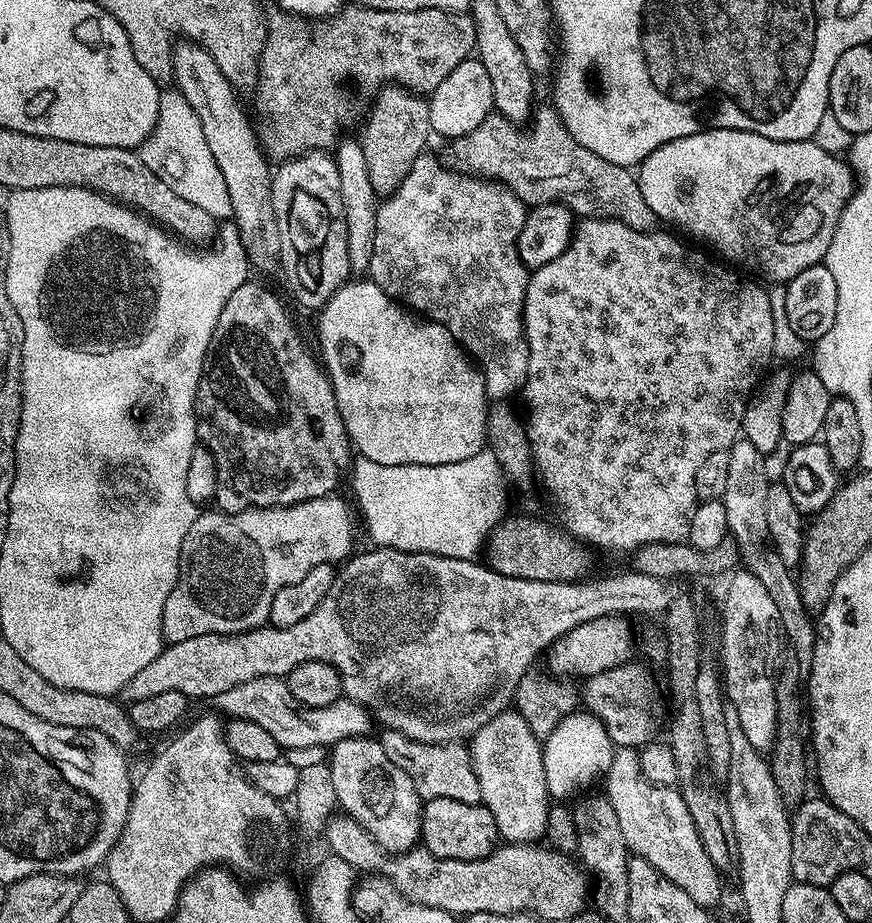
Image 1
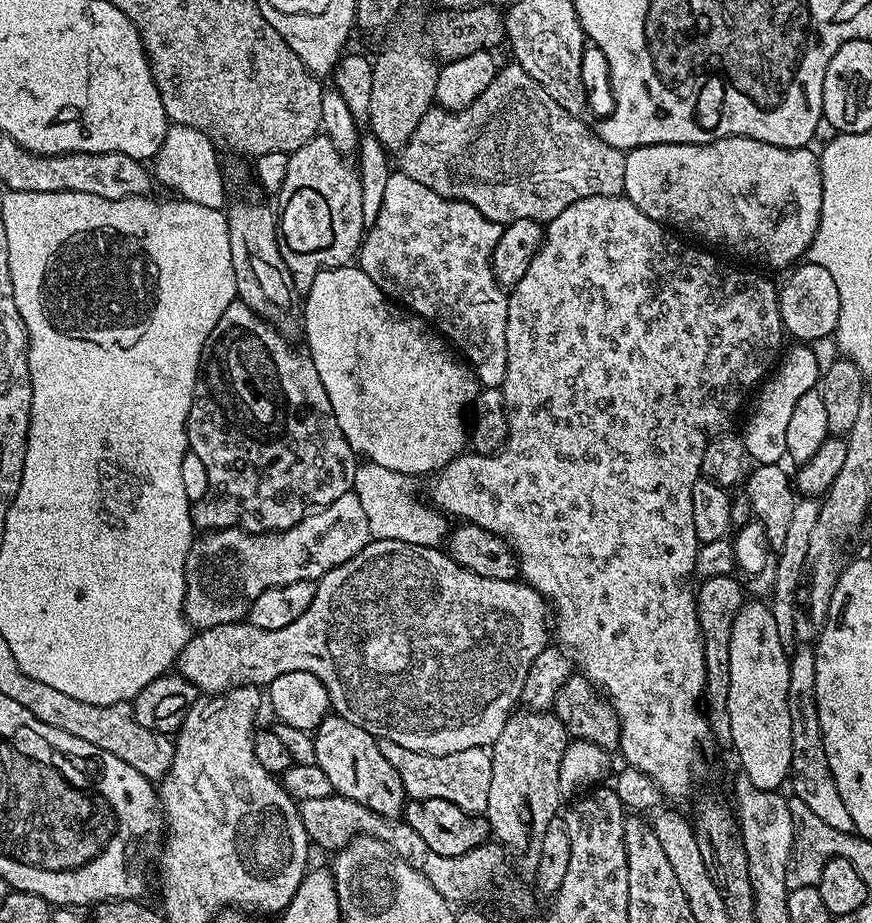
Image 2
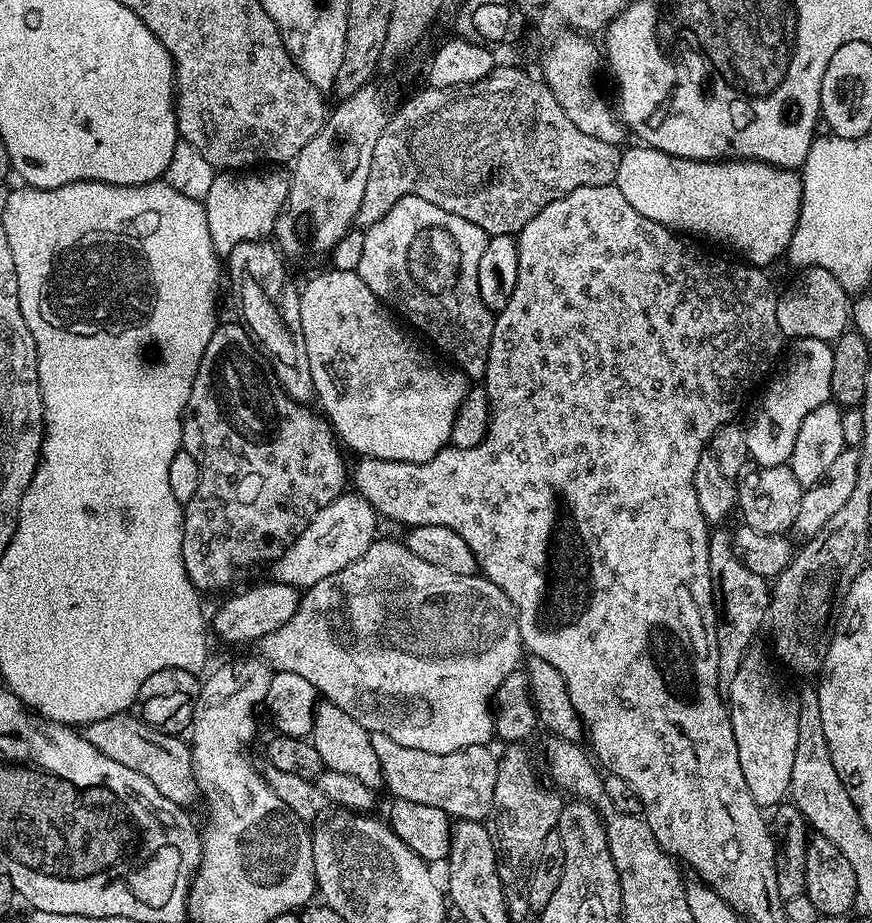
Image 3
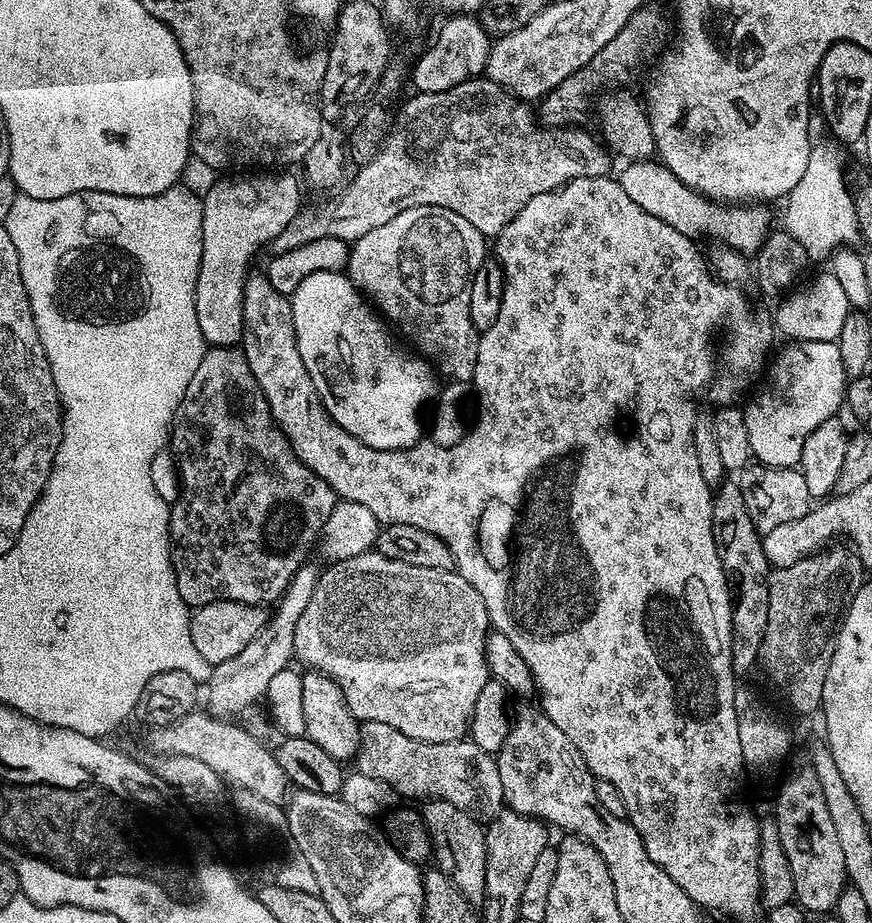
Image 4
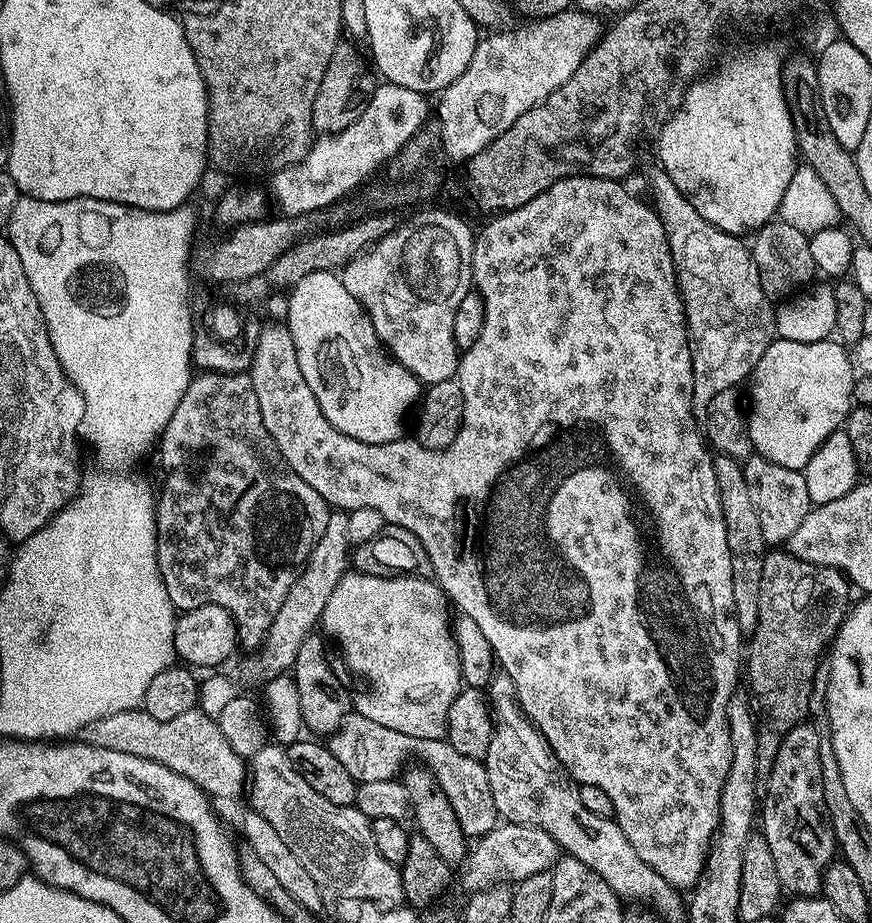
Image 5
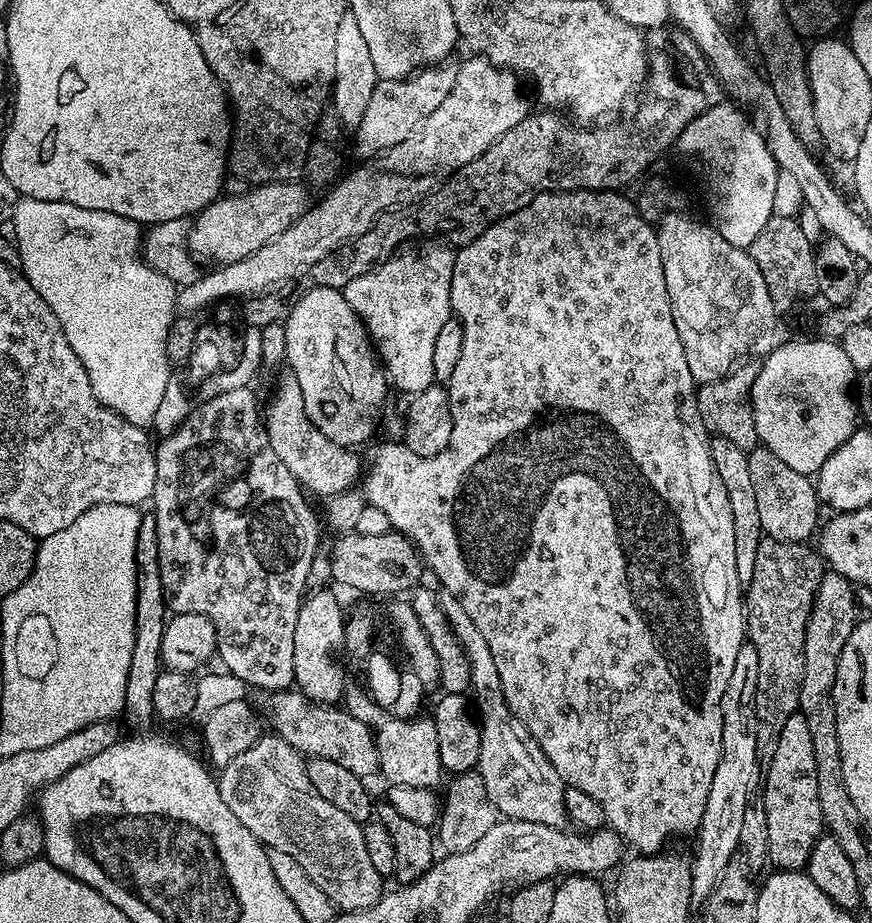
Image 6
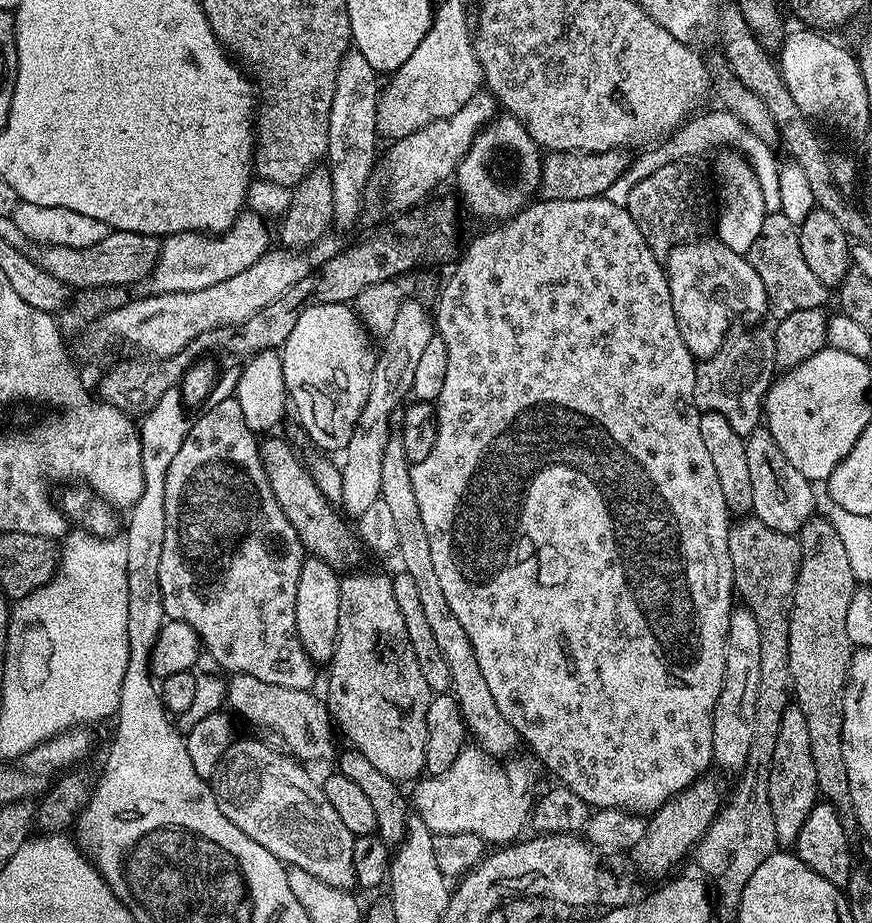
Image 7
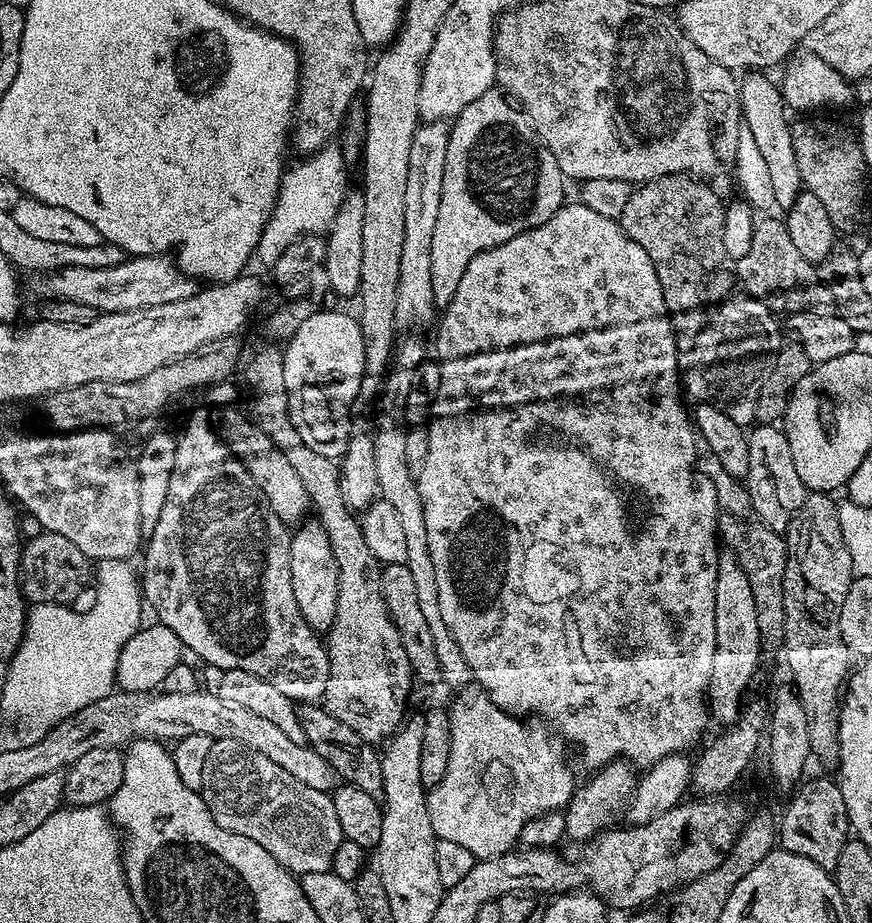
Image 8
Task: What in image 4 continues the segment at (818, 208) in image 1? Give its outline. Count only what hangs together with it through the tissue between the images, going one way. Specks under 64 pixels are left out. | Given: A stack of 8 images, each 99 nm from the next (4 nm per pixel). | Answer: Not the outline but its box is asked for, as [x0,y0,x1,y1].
[618,159,772,257]

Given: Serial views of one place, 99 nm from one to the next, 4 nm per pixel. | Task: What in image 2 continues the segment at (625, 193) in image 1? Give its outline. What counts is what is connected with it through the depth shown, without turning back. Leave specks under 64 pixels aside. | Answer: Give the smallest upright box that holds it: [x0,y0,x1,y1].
[398,62,625,226]

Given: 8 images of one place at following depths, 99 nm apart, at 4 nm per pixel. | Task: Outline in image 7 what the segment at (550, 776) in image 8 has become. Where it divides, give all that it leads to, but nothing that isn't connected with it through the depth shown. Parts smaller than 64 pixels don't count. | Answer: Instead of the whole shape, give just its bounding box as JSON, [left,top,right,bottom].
[410,746,534,846]

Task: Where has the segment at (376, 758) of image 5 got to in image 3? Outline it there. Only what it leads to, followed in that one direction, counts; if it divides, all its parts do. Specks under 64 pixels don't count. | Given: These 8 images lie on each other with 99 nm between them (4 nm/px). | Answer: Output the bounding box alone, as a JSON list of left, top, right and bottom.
[372,733,498,821]

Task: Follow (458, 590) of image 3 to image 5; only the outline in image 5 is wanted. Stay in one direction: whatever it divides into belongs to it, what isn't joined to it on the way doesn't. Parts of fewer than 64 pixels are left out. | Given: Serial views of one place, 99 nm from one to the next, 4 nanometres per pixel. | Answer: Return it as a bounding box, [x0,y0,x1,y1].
[319,571,464,740]

